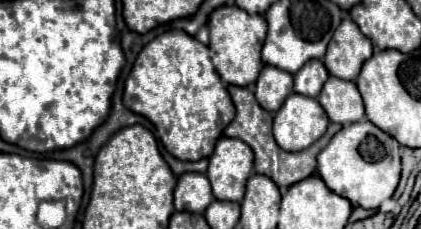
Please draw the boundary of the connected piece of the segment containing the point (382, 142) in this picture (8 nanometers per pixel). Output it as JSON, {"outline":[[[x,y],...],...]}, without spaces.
{"outline":[[[371,121],[345,125],[317,155],[317,173],[333,193],[349,199],[353,207],[377,209],[397,189],[401,173],[399,143]]]}

